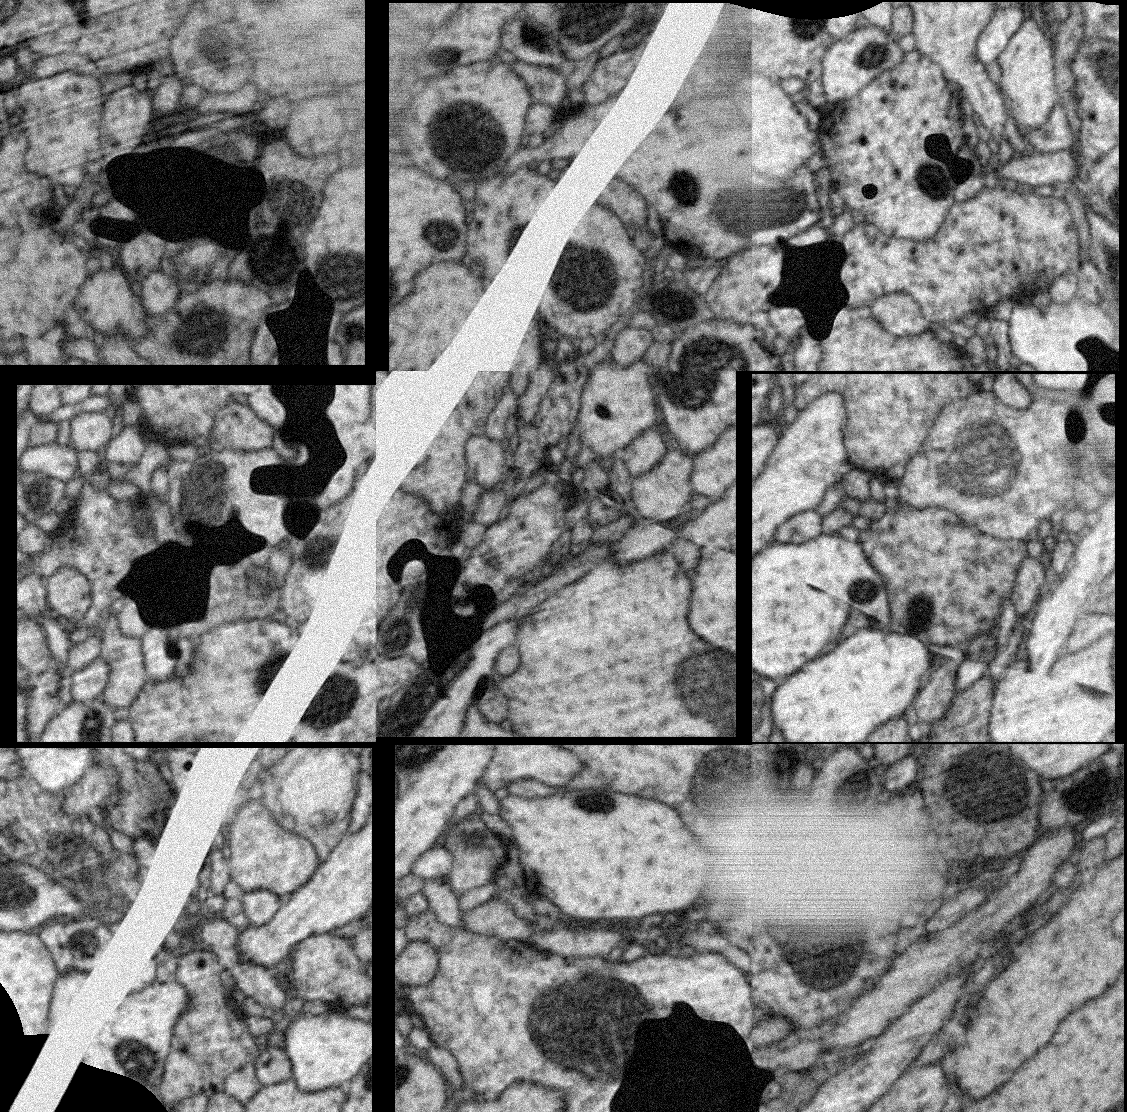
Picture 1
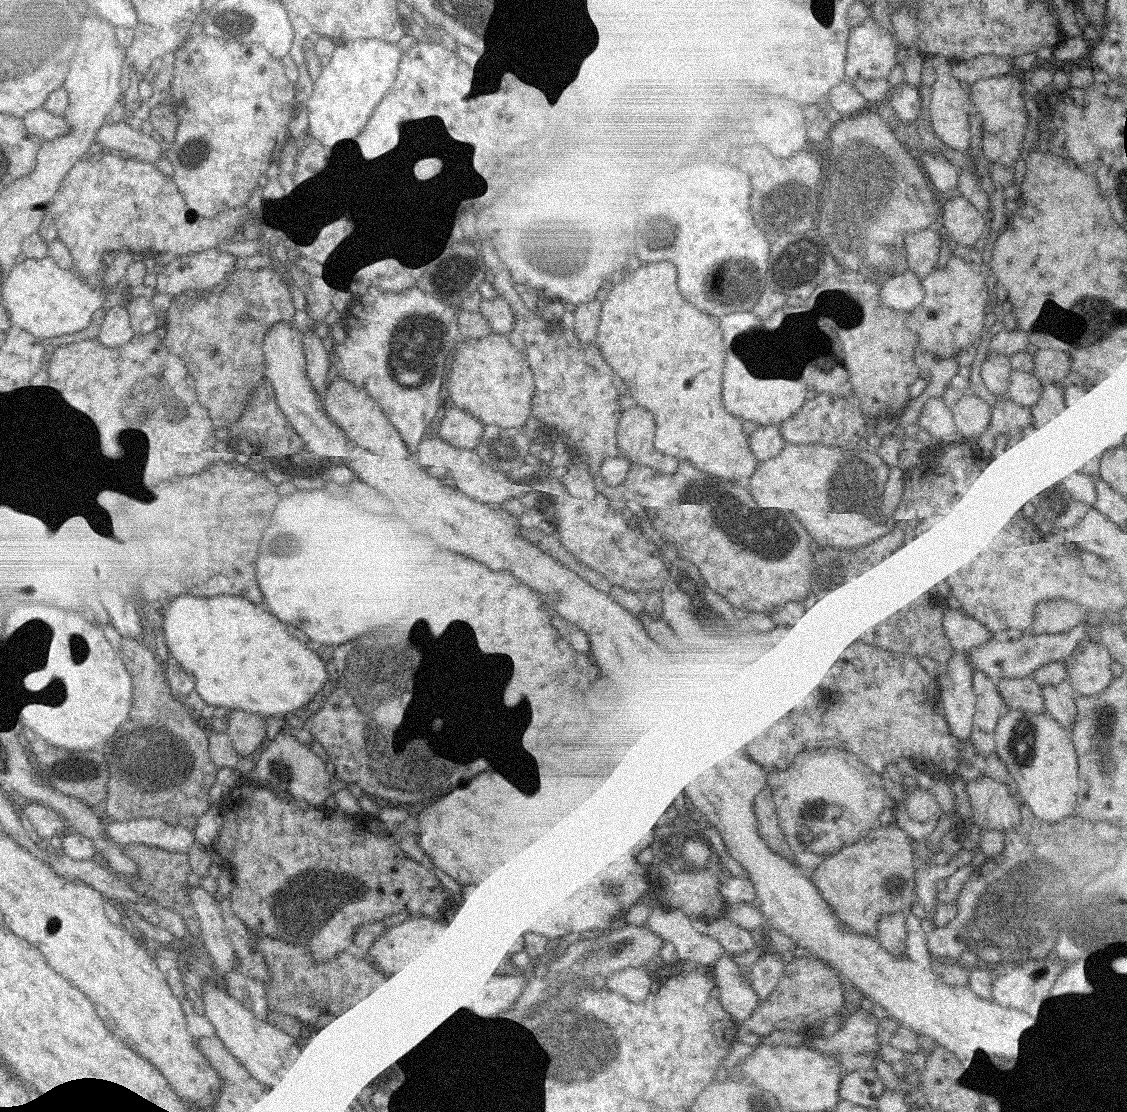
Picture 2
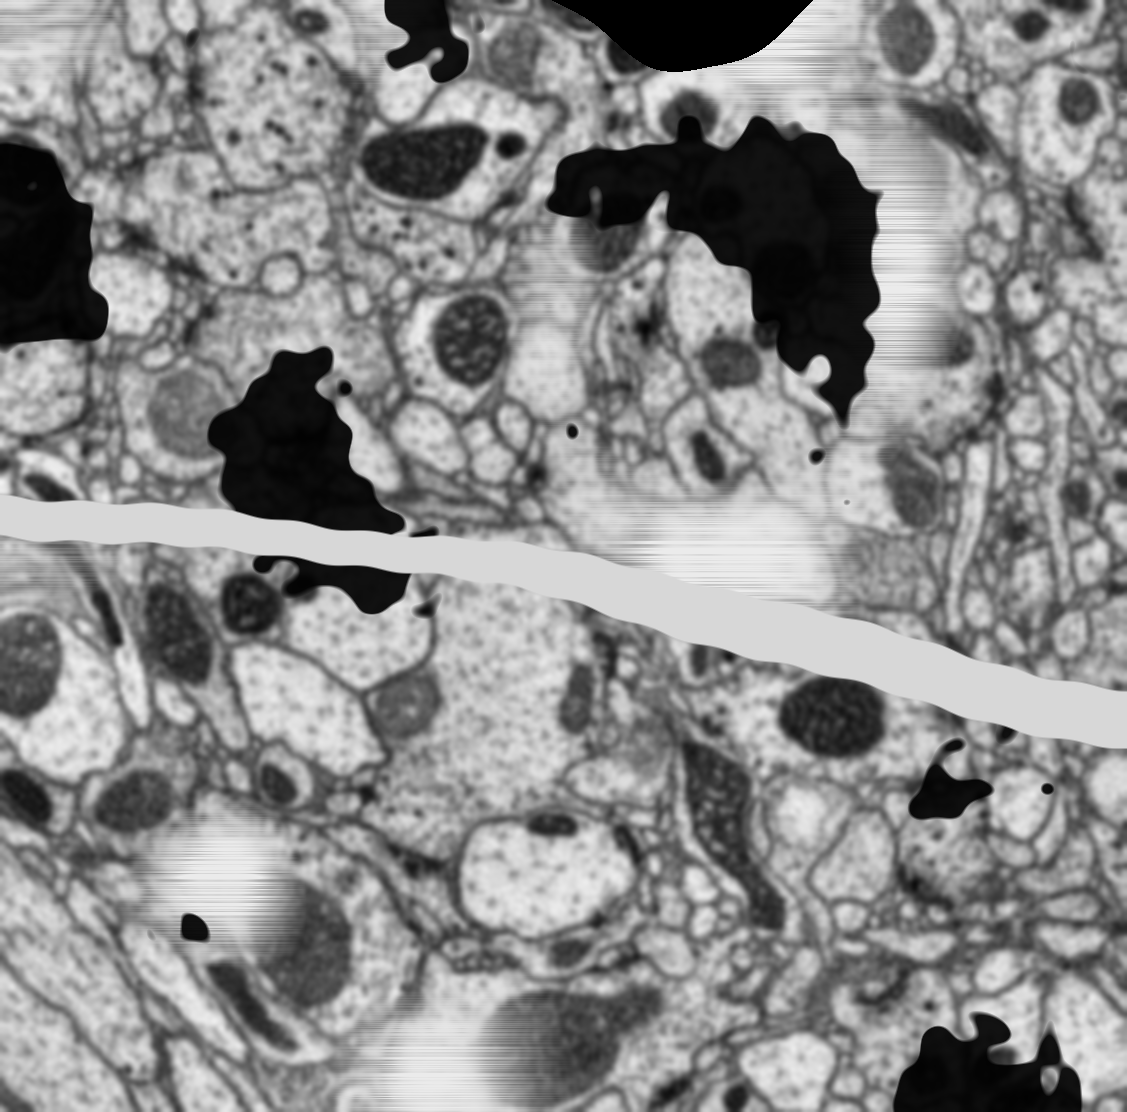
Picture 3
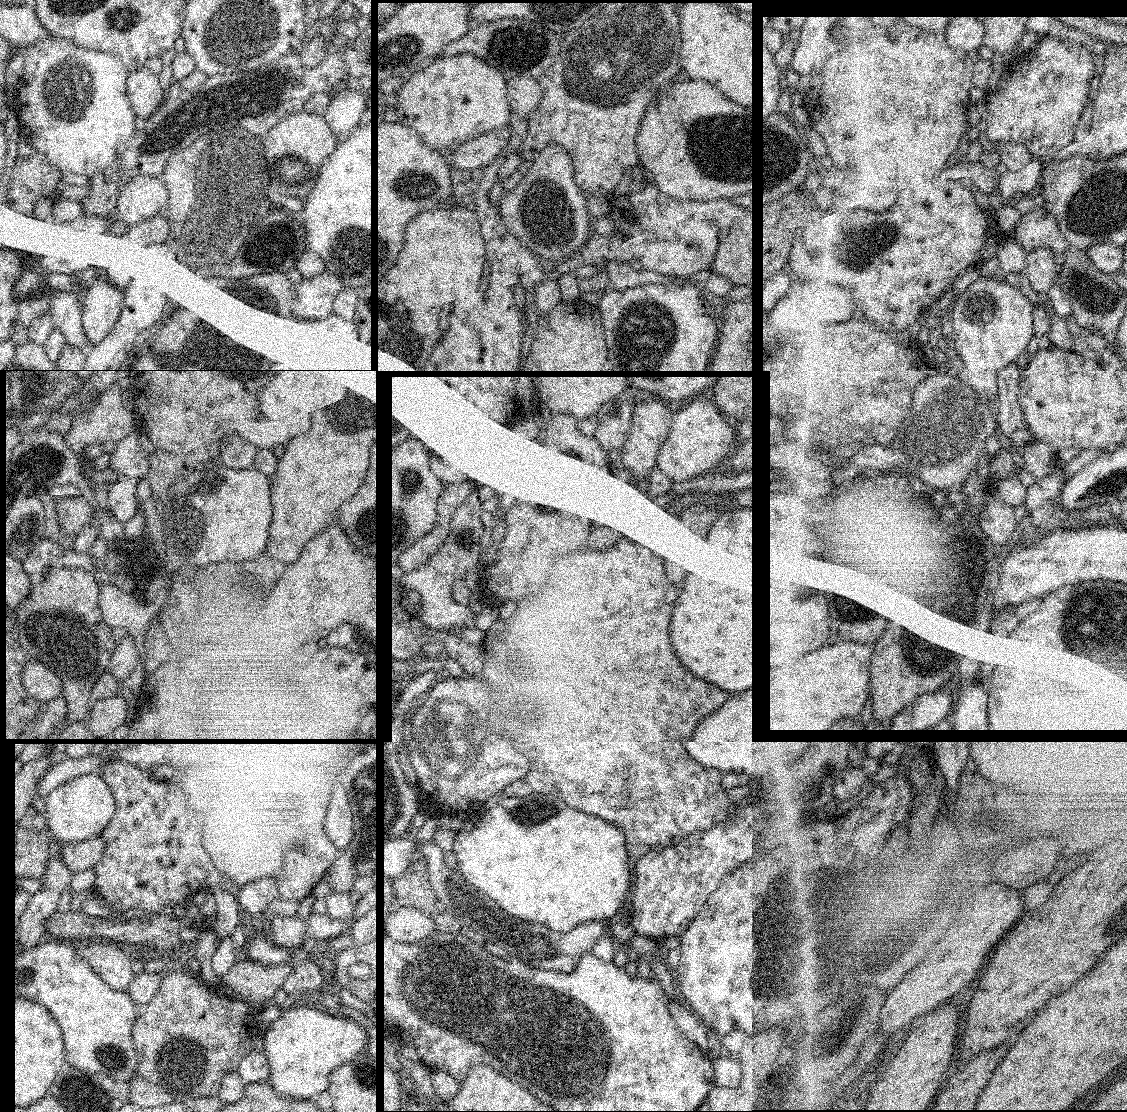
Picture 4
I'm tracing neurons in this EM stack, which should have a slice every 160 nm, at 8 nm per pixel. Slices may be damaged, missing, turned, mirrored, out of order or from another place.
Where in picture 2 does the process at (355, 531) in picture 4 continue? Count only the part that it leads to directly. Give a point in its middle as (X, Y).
(636, 430)

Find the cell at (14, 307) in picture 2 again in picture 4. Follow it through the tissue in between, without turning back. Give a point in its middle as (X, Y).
(992, 323)

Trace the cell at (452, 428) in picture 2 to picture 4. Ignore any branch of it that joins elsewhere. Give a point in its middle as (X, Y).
(612, 424)

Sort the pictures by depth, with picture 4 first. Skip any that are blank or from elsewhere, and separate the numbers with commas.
4, 3, 1, 2

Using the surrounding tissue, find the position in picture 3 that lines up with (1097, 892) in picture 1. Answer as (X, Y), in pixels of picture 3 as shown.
(34, 897)

